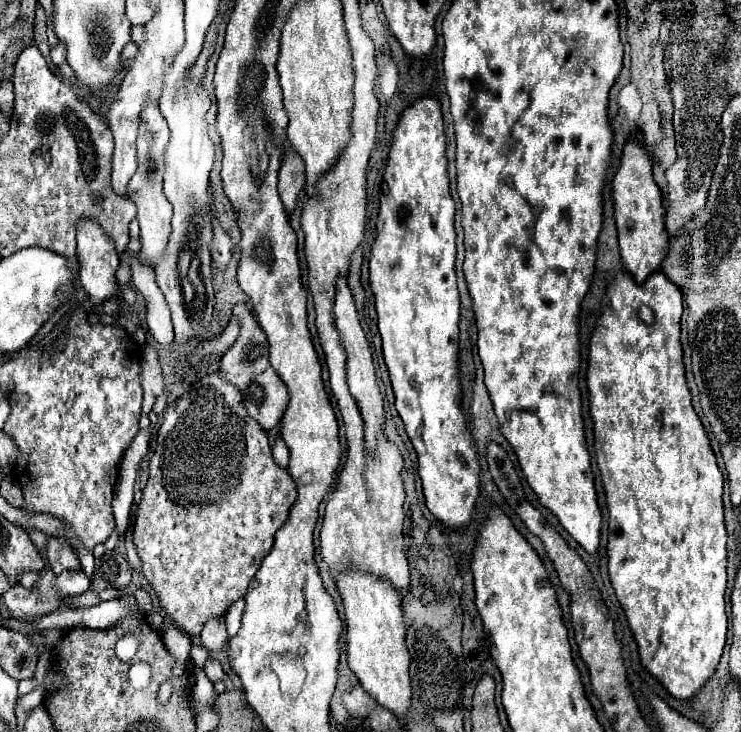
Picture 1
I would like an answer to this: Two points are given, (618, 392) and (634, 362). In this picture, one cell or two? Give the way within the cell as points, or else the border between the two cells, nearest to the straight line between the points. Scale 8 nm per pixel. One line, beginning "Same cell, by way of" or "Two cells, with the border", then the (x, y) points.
Same cell, by way of (624, 377)

